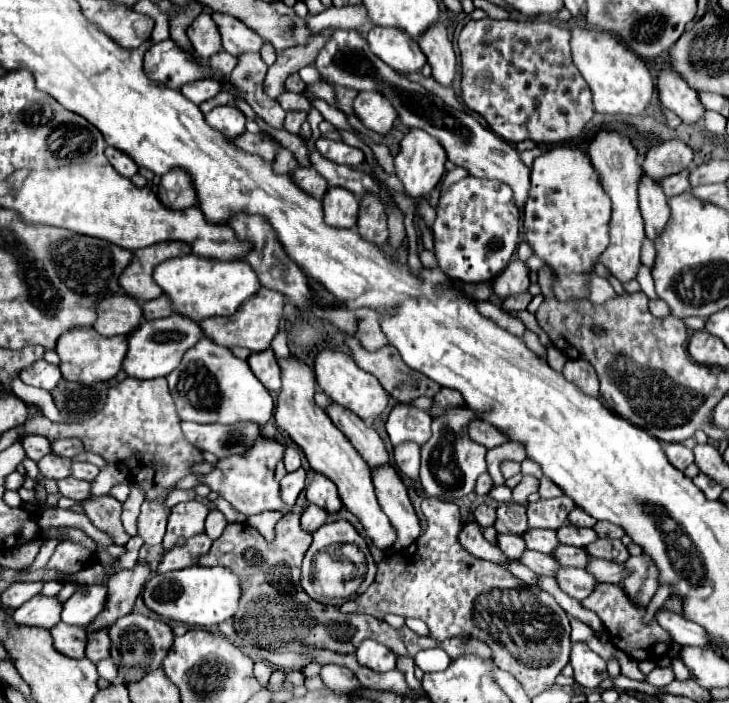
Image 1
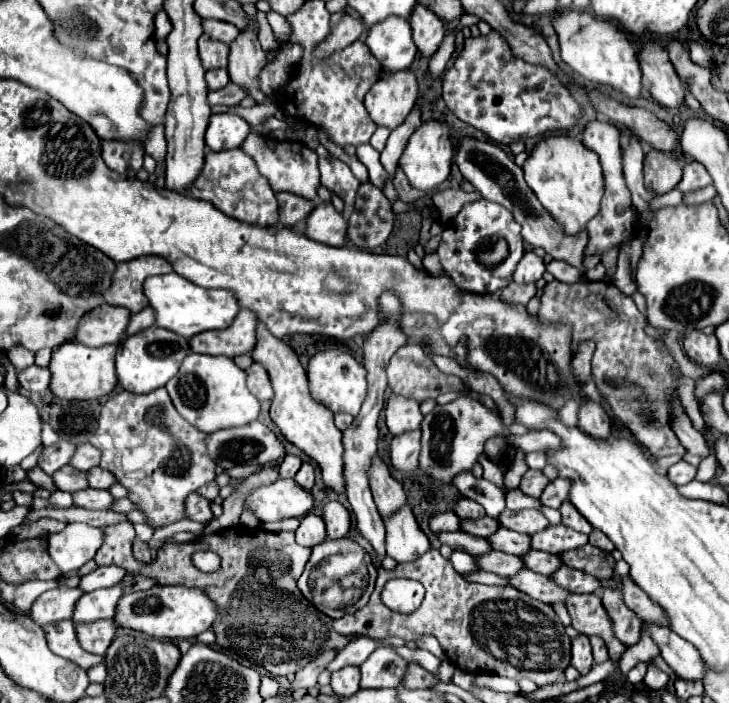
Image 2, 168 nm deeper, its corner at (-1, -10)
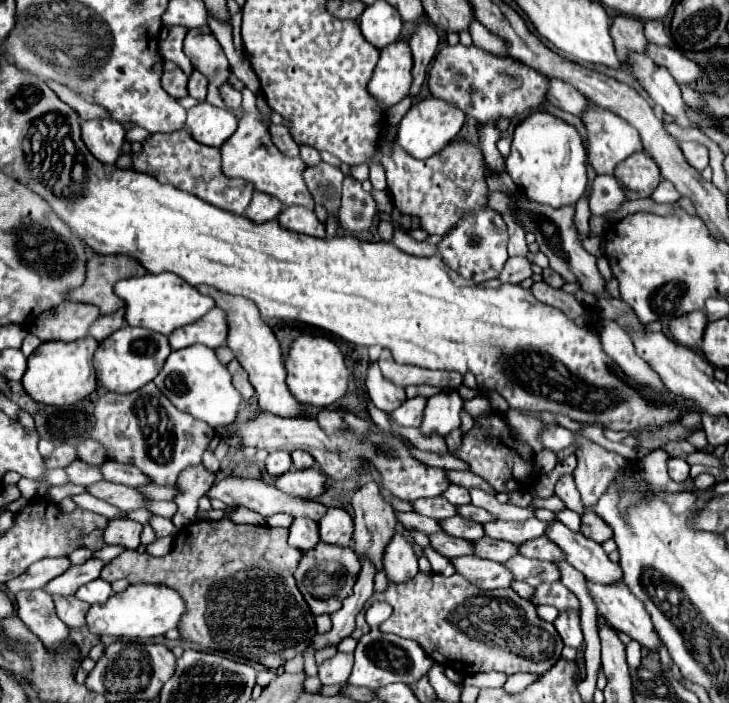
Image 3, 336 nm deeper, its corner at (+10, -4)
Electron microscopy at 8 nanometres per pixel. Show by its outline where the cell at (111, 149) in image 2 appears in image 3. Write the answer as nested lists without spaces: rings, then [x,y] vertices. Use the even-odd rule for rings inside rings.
[[[113,119],[81,121],[81,133],[85,145],[101,163],[115,163],[125,143],[125,129]]]

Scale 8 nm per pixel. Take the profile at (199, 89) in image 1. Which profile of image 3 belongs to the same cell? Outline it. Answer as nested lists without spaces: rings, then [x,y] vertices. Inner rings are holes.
[[[225,81],[219,87],[219,93],[221,93],[221,99],[225,101],[227,107],[239,107],[241,105],[241,93],[237,89],[233,89],[233,85],[229,81]]]

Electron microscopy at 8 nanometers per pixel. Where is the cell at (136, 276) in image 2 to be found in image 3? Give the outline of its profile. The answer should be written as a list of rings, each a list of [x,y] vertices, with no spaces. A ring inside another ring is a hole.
[[[93,255],[89,259],[89,277],[85,285],[69,293],[69,299],[93,303],[103,315],[115,313],[117,309],[125,307],[125,301],[115,295],[113,285],[119,279],[145,273],[147,269],[129,255]]]

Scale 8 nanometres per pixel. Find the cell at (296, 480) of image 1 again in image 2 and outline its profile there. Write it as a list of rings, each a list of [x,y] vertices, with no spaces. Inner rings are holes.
[[[302,463],[300,471],[296,473],[294,479],[296,479],[296,483],[298,483],[300,487],[312,489],[312,485],[314,485],[314,467],[312,467],[310,463]]]

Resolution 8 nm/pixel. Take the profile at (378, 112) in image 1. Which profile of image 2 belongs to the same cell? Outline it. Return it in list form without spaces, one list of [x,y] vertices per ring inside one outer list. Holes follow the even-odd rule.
[[[384,71],[382,79],[366,93],[366,109],[376,125],[398,127],[410,113],[418,95],[414,71]]]

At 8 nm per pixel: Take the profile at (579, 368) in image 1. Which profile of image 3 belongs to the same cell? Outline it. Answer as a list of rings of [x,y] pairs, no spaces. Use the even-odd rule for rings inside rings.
[[[575,435],[575,457],[577,457],[577,467],[573,471],[577,489],[581,493],[581,501],[585,507],[593,505],[601,493],[609,487],[609,481],[613,479],[613,473],[617,469],[625,467],[627,459],[621,457],[619,453],[607,451],[605,447]]]

